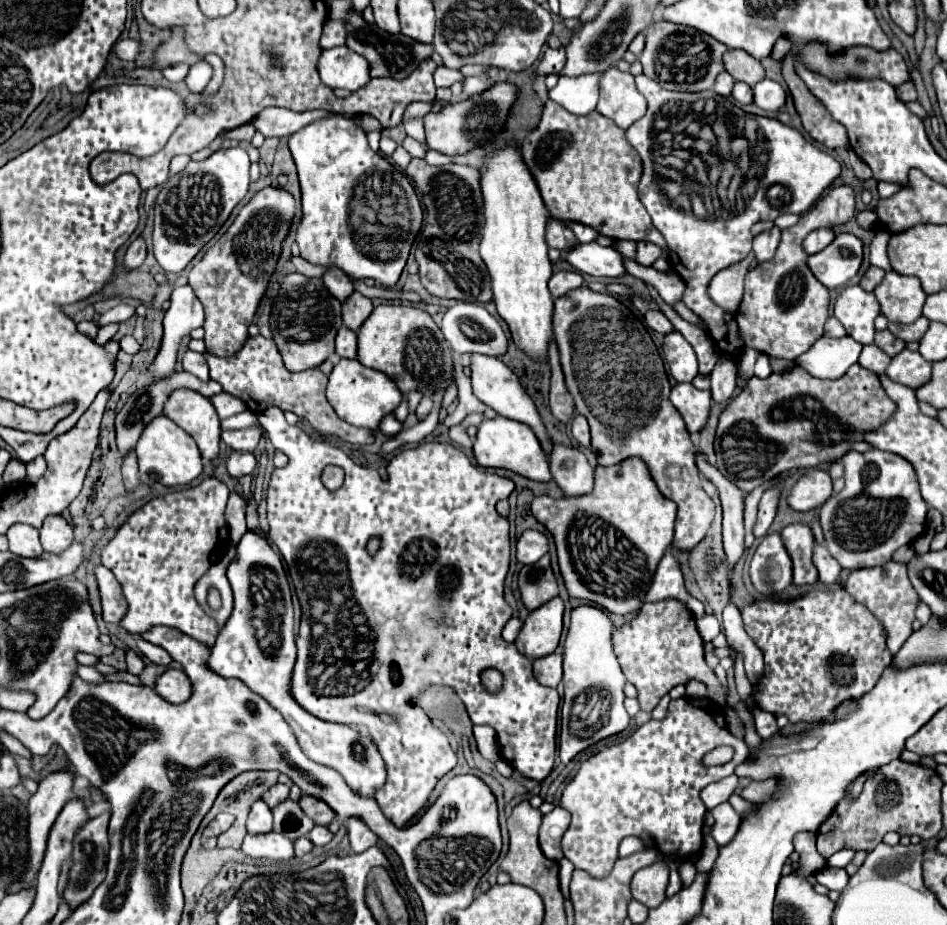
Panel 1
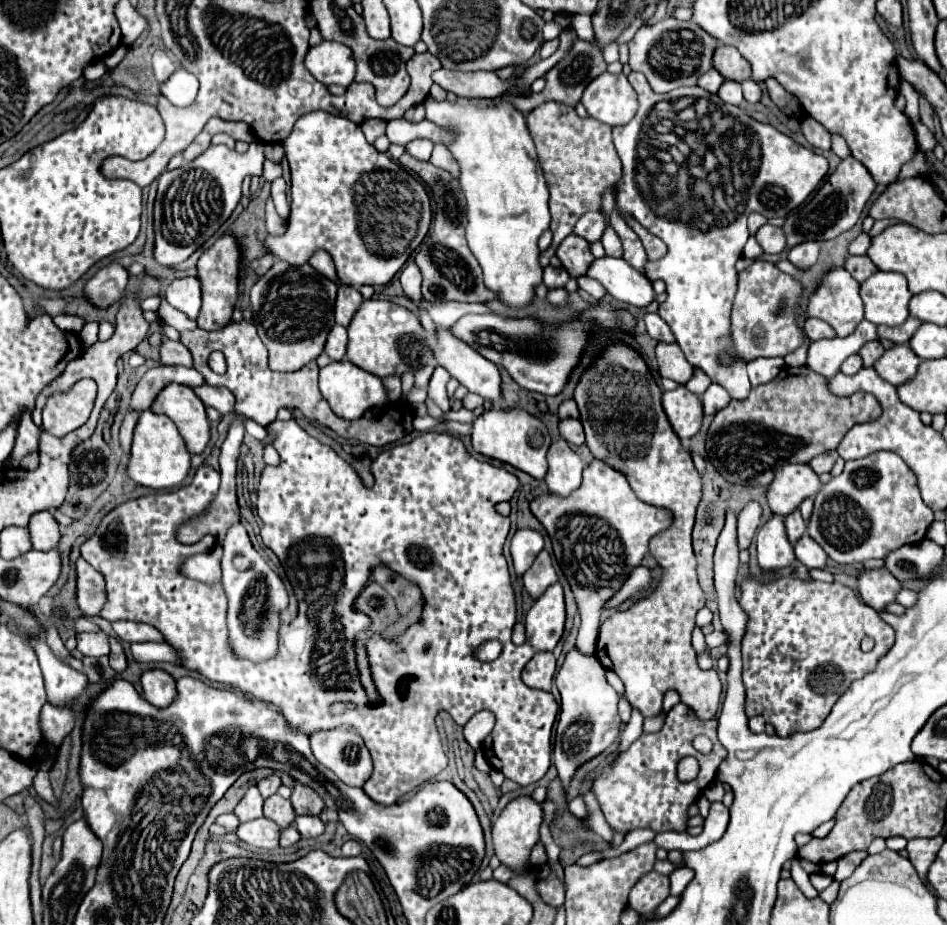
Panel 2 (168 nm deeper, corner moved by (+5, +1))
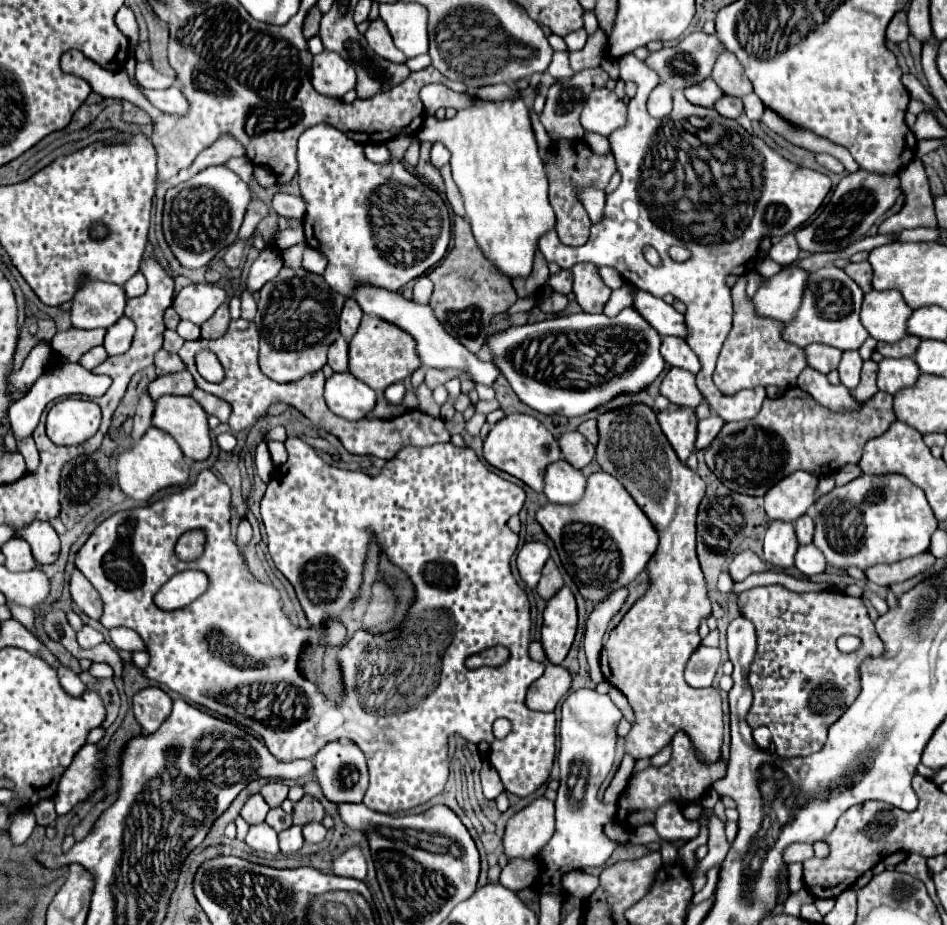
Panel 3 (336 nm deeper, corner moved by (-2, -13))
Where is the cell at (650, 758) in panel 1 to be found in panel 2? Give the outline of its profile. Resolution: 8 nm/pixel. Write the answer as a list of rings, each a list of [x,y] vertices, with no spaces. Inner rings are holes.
[[[677,703],[659,733],[641,735],[625,753],[607,765],[601,775],[591,783],[591,789],[601,805],[601,811],[611,825],[611,829],[619,833],[627,833],[639,827],[649,827],[657,833],[661,831],[685,831],[687,809],[695,799],[705,791],[705,787],[715,779],[717,767],[727,757],[725,747],[717,739],[717,719],[701,721],[693,715],[689,707]],[[697,735],[707,735],[713,741],[711,753],[699,753],[691,743]],[[683,757],[699,757],[699,775],[689,783],[681,783],[677,779],[677,763]]]

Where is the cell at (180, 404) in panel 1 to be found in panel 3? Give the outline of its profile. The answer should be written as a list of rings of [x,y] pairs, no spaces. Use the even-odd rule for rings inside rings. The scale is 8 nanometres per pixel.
[[[160,397],[160,401],[156,401],[152,425],[170,433],[188,459],[204,461],[210,457],[212,441],[208,415],[192,397]]]

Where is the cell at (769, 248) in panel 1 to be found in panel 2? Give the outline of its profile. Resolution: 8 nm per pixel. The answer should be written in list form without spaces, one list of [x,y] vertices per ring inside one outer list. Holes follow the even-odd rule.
[[[763,225],[757,231],[755,239],[759,241],[759,245],[763,247],[765,253],[773,253],[773,255],[783,253],[785,247],[787,247],[787,239],[785,239],[783,229],[781,227],[773,227],[773,225]]]

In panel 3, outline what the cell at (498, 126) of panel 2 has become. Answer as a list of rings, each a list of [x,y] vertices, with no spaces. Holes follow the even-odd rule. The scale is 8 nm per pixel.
[[[518,97],[460,109],[452,119],[428,115],[418,131],[420,141],[438,141],[452,153],[452,177],[464,197],[472,235],[484,257],[510,281],[532,273],[540,237],[556,227],[548,201],[548,179],[528,113],[524,97]]]

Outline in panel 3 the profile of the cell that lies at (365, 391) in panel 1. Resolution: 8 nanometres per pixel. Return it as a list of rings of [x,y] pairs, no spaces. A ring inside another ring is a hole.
[[[334,373],[324,387],[326,405],[348,421],[360,421],[376,405],[376,391],[350,373]]]

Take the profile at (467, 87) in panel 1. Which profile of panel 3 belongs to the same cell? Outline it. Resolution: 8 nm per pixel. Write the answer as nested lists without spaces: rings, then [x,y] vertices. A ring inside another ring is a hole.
[[[586,132],[584,138],[590,145],[592,151],[598,151],[598,153],[604,153],[604,151],[608,151],[608,149],[610,149],[610,144],[608,139],[597,133]]]

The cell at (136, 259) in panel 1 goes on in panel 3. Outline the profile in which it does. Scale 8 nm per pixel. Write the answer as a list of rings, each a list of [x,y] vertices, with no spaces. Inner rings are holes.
[[[86,281],[72,301],[72,327],[108,329],[124,315],[126,301],[126,291],[120,285]]]

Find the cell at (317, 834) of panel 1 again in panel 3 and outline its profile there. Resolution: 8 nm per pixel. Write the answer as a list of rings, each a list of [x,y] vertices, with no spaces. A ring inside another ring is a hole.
[[[308,823],[302,827],[306,843],[322,843],[326,837],[326,827],[322,823]]]

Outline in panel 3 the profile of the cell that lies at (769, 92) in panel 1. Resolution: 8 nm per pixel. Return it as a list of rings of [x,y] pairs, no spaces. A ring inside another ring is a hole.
[[[750,93],[750,95],[742,97],[742,101],[744,101],[744,113],[748,115],[748,119],[758,121],[762,117],[762,113],[764,113],[764,103],[760,101],[760,97]]]

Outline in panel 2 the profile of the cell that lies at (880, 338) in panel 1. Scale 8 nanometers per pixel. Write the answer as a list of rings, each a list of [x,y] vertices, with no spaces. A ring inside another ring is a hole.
[[[869,341],[861,351],[859,351],[859,355],[861,355],[861,359],[863,359],[863,367],[873,367],[873,363],[883,355],[883,347],[881,347],[881,343],[879,341]]]

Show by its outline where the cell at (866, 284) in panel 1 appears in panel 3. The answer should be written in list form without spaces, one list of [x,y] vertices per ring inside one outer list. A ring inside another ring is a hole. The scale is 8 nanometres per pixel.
[[[862,261],[862,263],[850,263],[844,267],[844,271],[858,283],[858,287],[868,293],[872,291],[872,267],[868,261]]]

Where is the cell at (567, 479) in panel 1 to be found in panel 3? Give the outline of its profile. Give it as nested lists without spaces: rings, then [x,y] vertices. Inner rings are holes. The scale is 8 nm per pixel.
[[[560,459],[546,469],[544,481],[548,501],[558,505],[576,505],[586,489],[586,477],[566,459]]]

